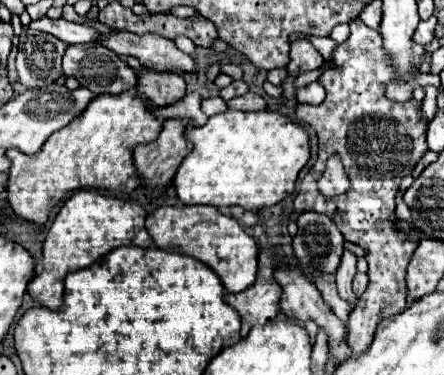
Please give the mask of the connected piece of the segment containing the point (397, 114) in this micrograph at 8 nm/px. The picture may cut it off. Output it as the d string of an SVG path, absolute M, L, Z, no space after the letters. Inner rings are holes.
M358 18L354 22L350 22L350 32L352 32L350 38L346 42L338 44L338 48L334 50L332 62L328 64L326 72L318 80L326 88L324 102L318 106L308 106L308 104L300 106L298 104L298 108L296 108L298 120L304 126L310 126L316 130L320 152L318 152L318 162L306 176L306 182L302 182L302 190L294 200L294 210L296 210L296 214L300 214L304 210L316 210L322 214L326 212L336 222L342 236L348 242L358 244L366 252L366 260L370 266L370 270L368 270L370 284L368 284L366 292L360 296L358 306L350 312L350 322L348 322L348 346L352 348L352 356L358 356L370 348L370 342L374 338L374 332L376 332L376 326L380 324L380 320L400 314L408 308L404 274L406 274L406 266L418 246L420 236L418 236L418 232L414 232L414 228L408 222L404 222L396 216L396 192L400 188L400 180L406 178L414 170L418 160L428 152L428 144L426 144L426 118L422 114L420 102L408 100L406 104L398 104L386 96L386 84L390 80L394 80L396 74L390 64L390 56L382 48L382 34L378 30L368 28ZM334 154L344 164L344 170L350 178L350 190L346 190L346 194L340 194L338 198L326 198L324 194L320 194L316 182L326 170L326 160Z

